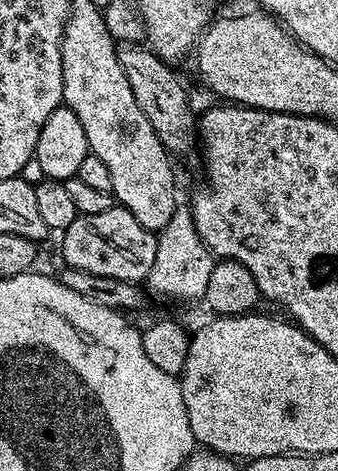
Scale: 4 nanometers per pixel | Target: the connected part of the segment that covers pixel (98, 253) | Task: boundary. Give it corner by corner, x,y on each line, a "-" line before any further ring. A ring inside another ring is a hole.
120,204
107,208
107,212
78,214
75,224
71,224
71,228
64,230
60,238
61,254
65,257
64,265
70,270
82,270
91,276
103,276
111,280
141,284
148,279
151,264
155,264
157,234
143,228
143,224
139,224
139,220
135,220
135,216
131,216
131,212
127,212
127,208

